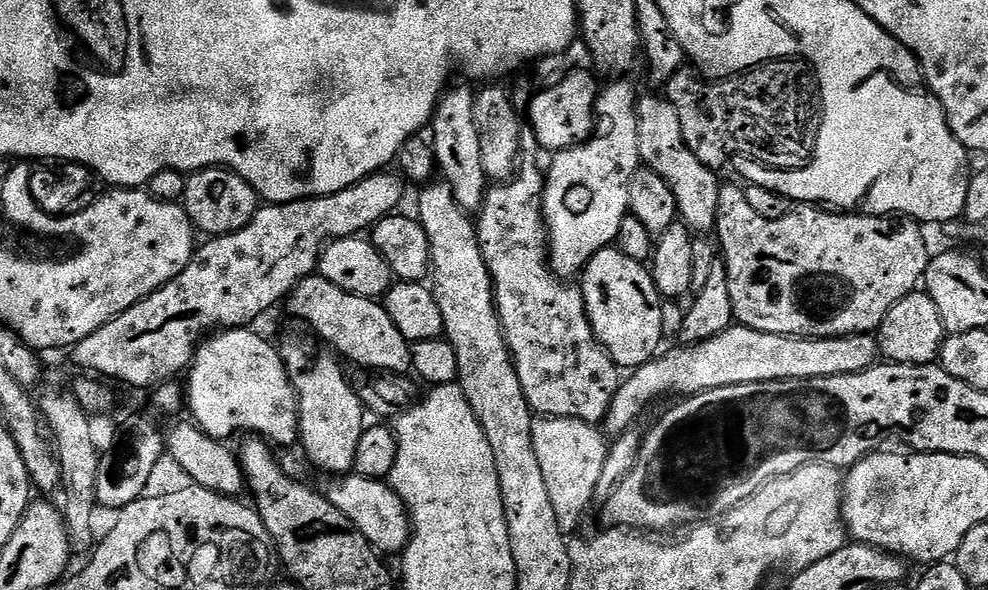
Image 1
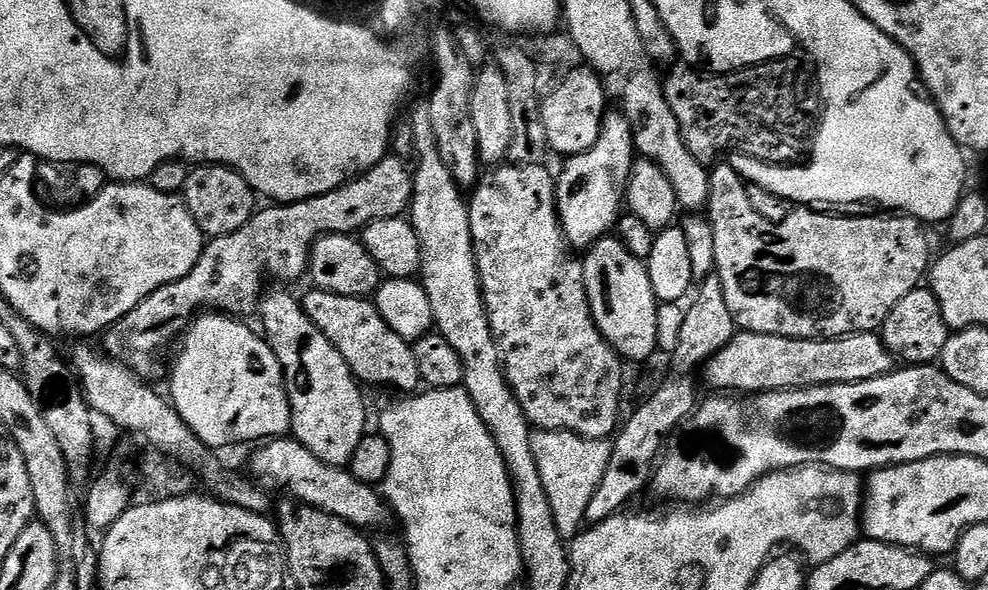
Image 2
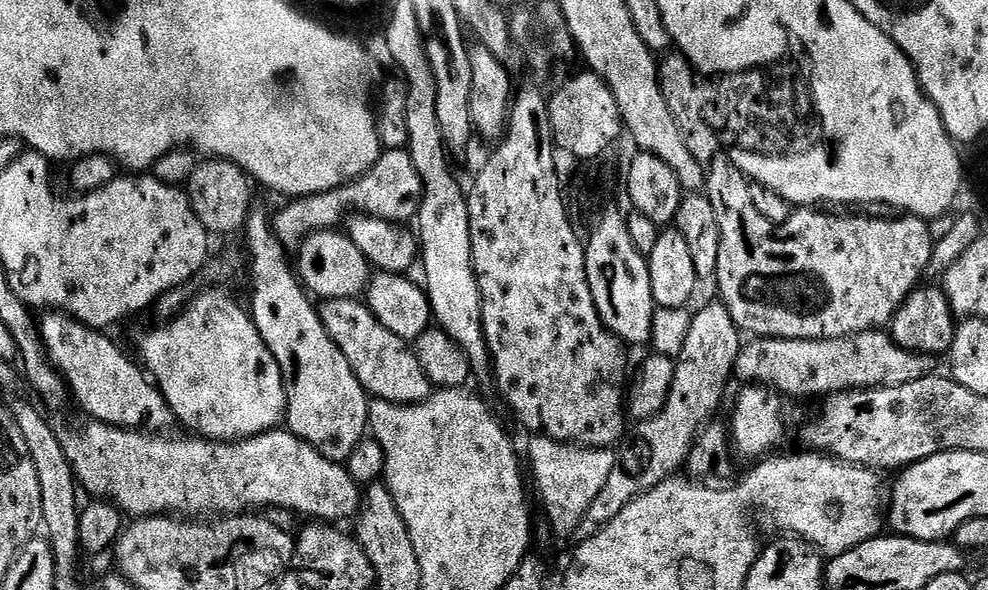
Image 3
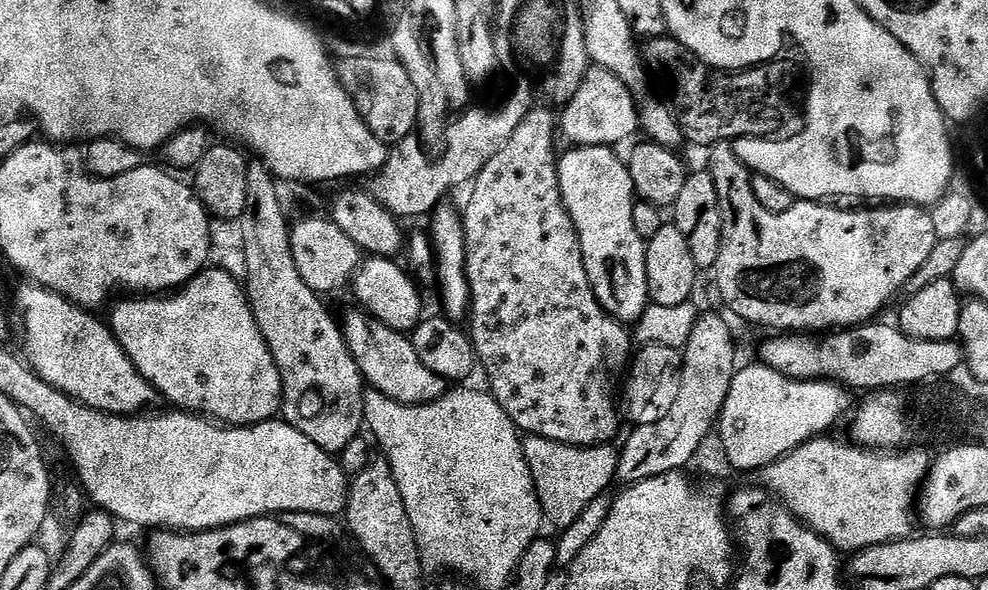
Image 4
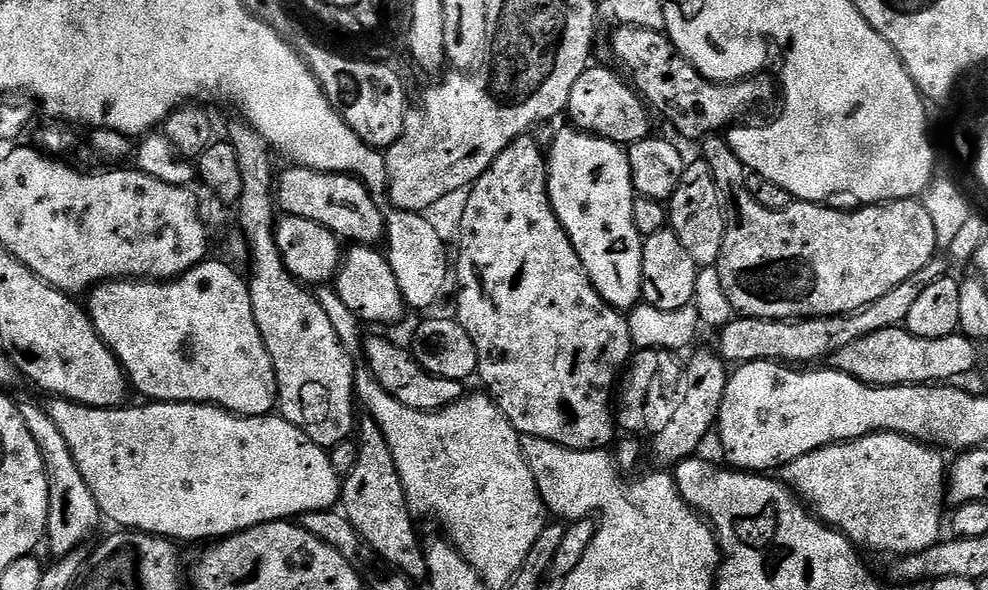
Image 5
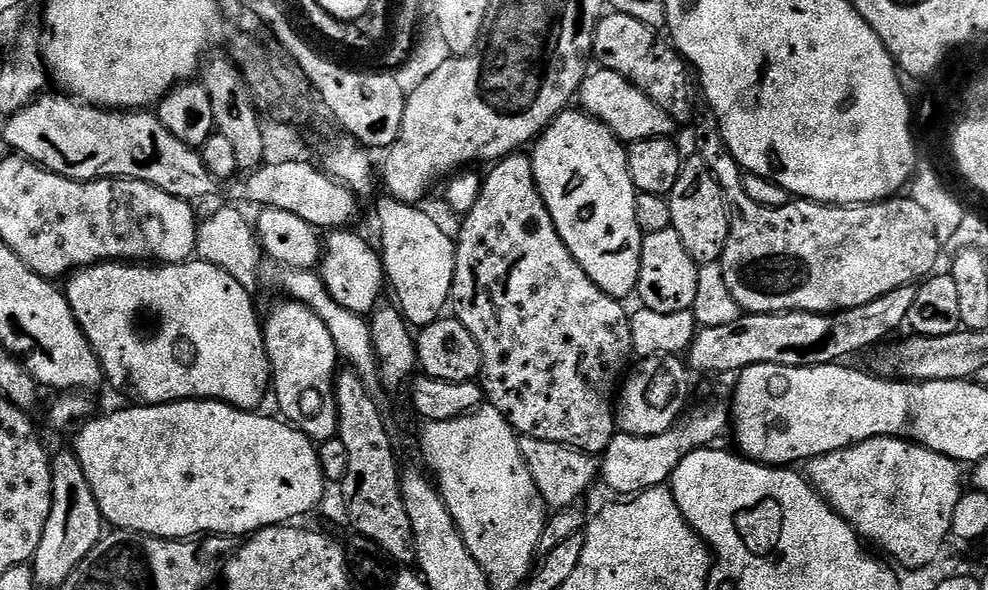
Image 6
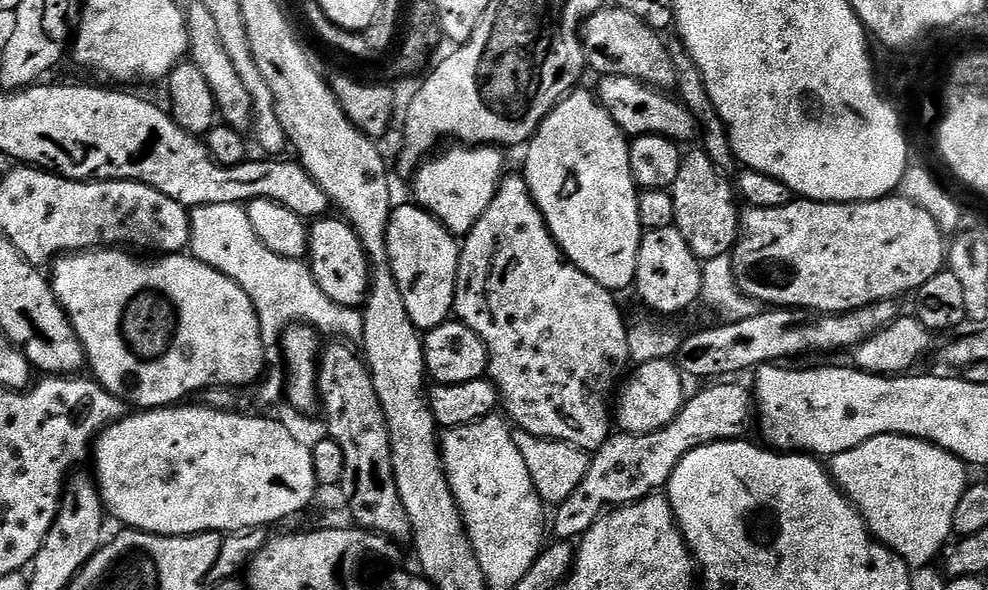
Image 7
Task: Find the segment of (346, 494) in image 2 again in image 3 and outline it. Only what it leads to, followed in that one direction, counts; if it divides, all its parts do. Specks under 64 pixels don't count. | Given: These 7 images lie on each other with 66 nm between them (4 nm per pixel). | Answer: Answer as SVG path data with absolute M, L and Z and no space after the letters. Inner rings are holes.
M68 420L55 421L52 424L54 434L70 462L72 472L76 476L76 483L81 489L84 488L92 498L99 498L109 502L114 502L121 513L127 514L132 518L142 516L154 516L157 514L204 514L200 512L212 512L216 514L244 514L249 510L267 510L269 508L289 508L304 518L311 518L316 522L340 522L343 516L349 518L355 517L360 510L360 501L362 499L361 485L350 478L347 467L344 464L336 464L332 460L327 460L318 450L314 450L306 441L300 440L297 436L287 430L273 430L263 432L261 436L252 436L249 440L237 440L235 442L217 442L197 438L192 434L183 434L184 436L168 436L172 434L153 434L148 430L129 430L127 428L115 428L113 424L102 424L99 422L84 422L77 428L72 428Z

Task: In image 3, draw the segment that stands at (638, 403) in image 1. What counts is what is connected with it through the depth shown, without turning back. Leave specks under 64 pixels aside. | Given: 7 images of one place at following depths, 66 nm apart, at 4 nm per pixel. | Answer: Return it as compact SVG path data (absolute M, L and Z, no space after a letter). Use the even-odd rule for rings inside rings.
M873 330L829 340L752 338L736 355L734 372L749 385L770 388L785 397L827 398L834 392L851 392L854 388L879 388L886 384L912 382L929 375L933 371L932 364L933 357L898 346L887 331Z

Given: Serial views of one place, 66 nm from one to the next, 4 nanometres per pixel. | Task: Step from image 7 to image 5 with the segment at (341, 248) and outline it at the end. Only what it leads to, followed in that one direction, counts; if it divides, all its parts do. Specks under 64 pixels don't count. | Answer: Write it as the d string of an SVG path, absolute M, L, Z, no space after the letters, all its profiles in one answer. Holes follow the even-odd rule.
M352 246L349 249L349 252L347 249L343 253L340 270L334 281L338 298L342 298L342 302L346 302L346 310L354 313L356 319L365 325L398 323L406 313L406 305L387 255L372 246Z

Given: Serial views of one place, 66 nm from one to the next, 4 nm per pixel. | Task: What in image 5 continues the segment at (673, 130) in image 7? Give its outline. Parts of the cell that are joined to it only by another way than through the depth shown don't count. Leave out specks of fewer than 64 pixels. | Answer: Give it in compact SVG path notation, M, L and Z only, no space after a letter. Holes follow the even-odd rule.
M589 66L574 82L574 90L570 90L570 102L566 109L571 127L601 136L621 146L627 146L644 140L653 131L649 109L635 88L623 75L615 76L608 68Z

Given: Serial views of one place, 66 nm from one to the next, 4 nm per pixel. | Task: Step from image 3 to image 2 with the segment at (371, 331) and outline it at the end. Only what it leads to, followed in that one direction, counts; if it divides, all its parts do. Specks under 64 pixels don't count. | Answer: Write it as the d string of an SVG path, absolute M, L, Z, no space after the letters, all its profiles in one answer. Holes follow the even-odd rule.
M313 287L311 291L302 296L305 314L314 322L314 326L318 326L318 330L322 330L322 334L326 334L326 338L330 338L338 354L346 358L357 381L365 385L389 384L392 388L412 393L421 387L418 362L412 353L413 345L398 338L398 334L386 326L371 299L334 294L318 287Z

